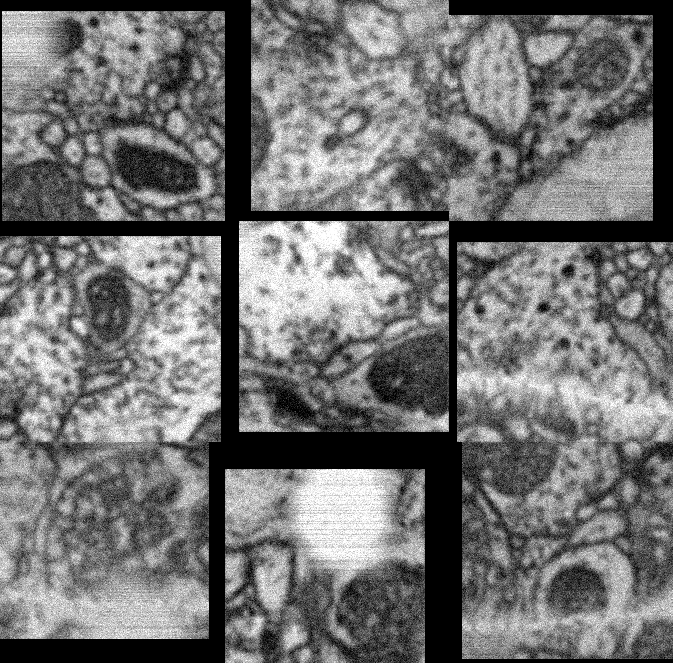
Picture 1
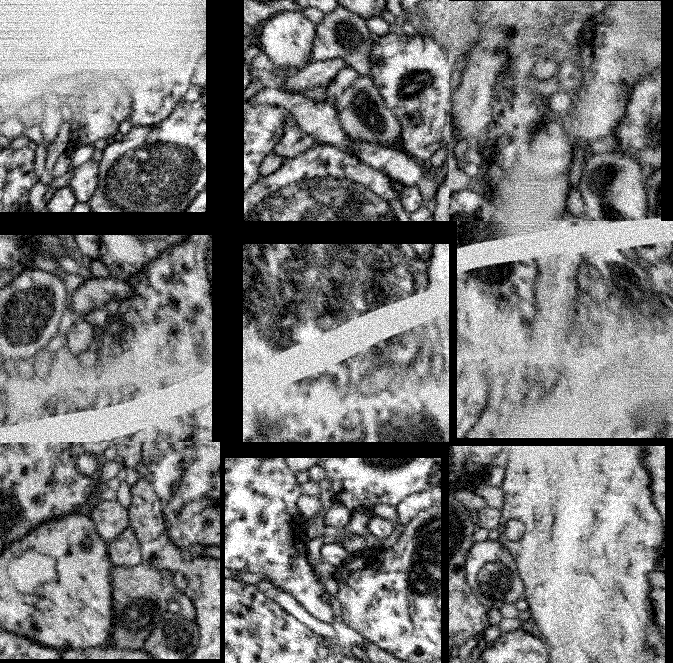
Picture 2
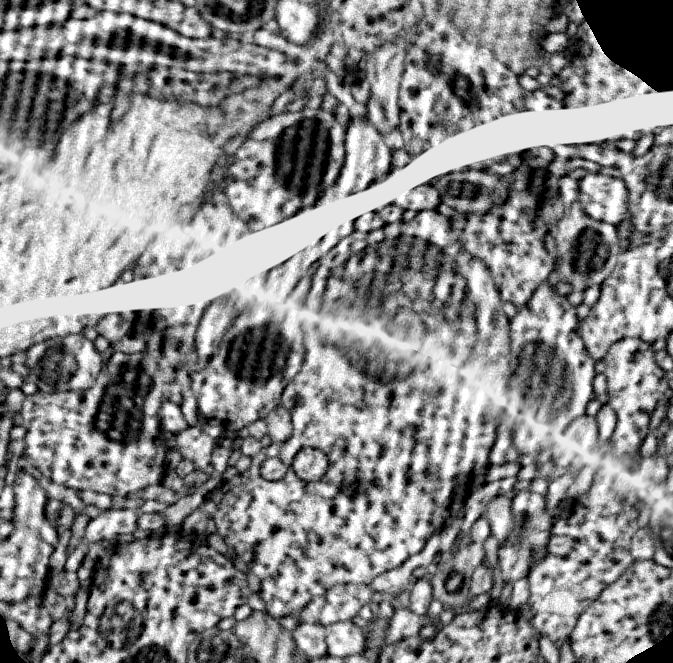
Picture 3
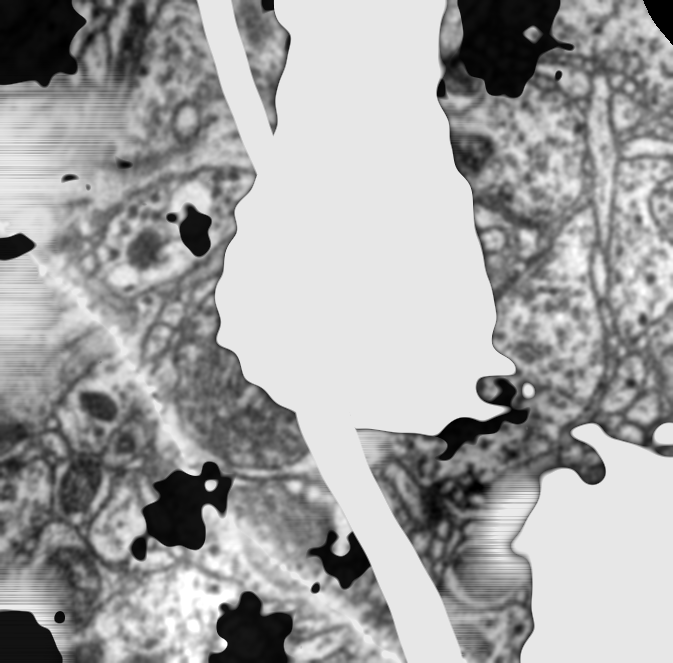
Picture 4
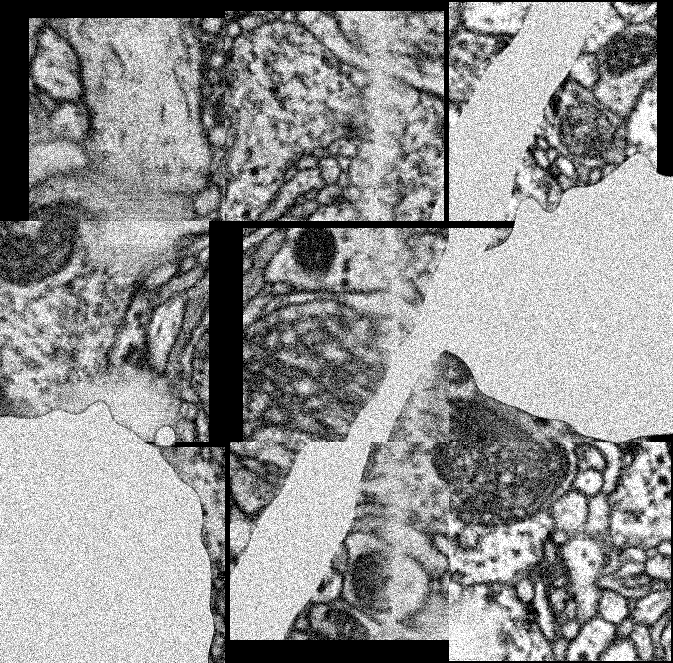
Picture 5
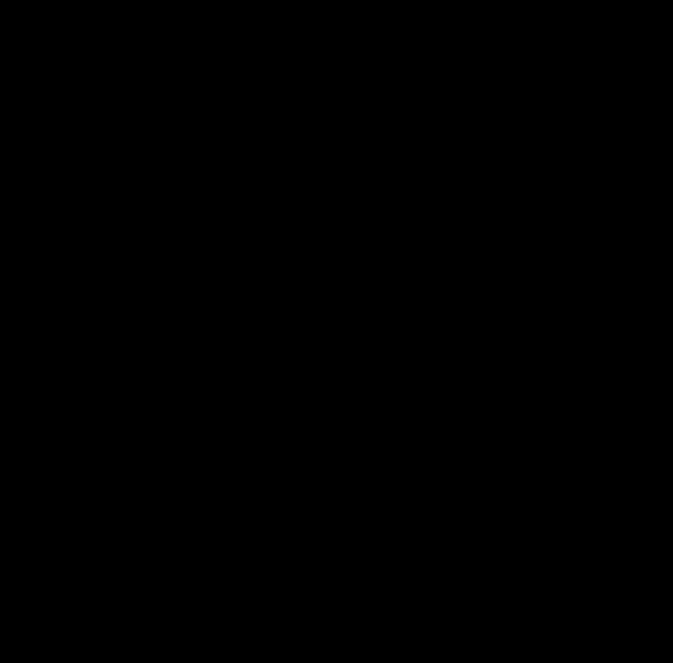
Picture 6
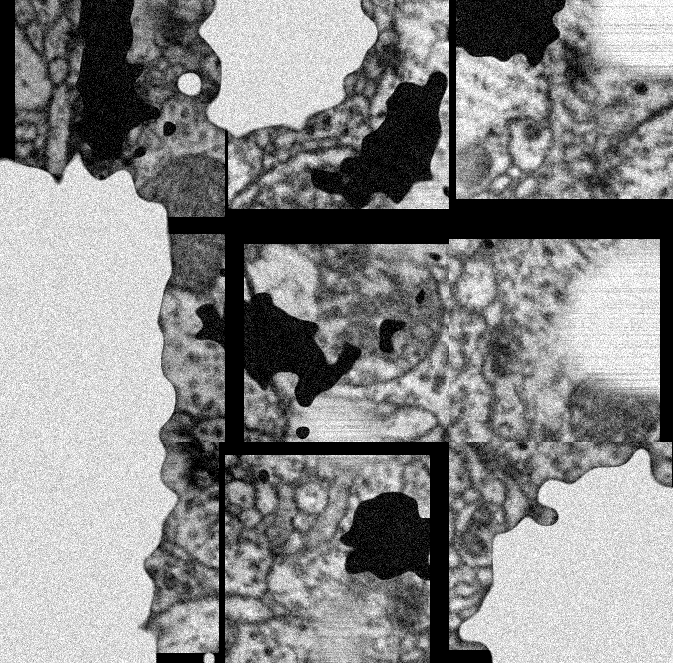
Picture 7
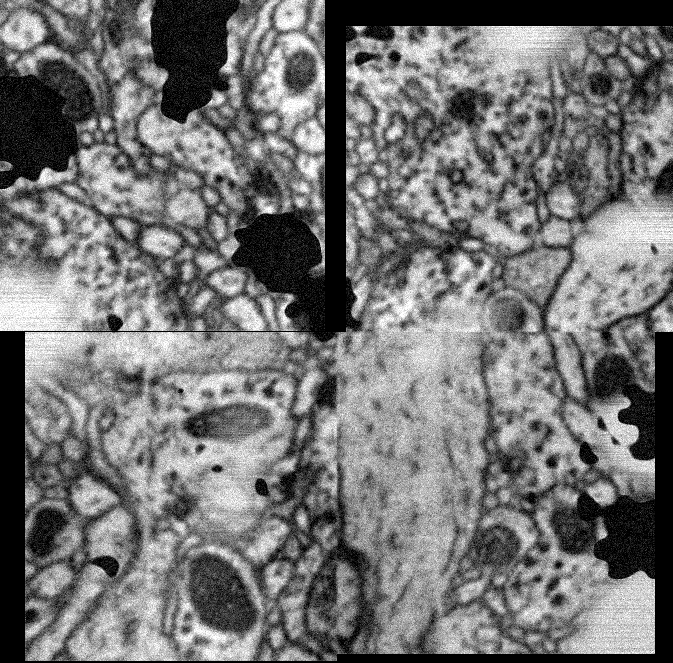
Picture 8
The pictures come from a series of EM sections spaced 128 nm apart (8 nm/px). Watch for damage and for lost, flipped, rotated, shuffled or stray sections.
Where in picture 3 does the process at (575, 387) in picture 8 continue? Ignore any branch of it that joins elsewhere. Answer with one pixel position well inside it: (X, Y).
(368, 155)

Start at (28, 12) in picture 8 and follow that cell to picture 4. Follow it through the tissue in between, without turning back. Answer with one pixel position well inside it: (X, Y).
(118, 531)

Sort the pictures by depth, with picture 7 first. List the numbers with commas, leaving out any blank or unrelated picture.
7, 1, 5, 4, 2, 3, 8

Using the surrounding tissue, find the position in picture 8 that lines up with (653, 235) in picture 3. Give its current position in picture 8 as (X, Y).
(91, 23)

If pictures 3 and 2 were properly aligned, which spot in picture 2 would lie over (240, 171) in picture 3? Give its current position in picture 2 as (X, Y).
(514, 331)

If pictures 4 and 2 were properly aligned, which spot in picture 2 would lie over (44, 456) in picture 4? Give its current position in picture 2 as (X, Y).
(389, 15)

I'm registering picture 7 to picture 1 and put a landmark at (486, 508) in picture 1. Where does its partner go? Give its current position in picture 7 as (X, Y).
(254, 190)

